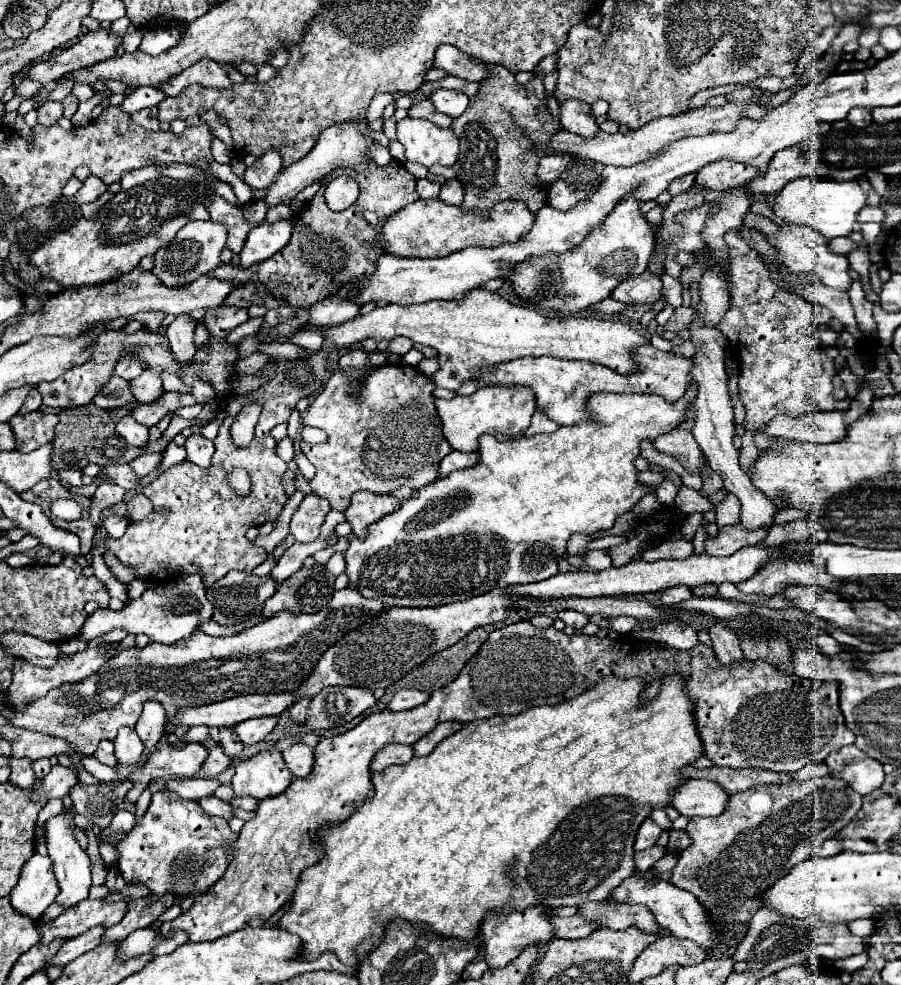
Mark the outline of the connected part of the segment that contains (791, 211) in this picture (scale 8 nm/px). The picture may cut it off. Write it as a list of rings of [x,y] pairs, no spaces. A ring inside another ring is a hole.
[[[801,177],[783,187],[773,205],[773,213],[789,223],[817,229],[825,239],[853,233],[857,213],[867,207],[867,195],[857,181],[827,181],[823,177]]]

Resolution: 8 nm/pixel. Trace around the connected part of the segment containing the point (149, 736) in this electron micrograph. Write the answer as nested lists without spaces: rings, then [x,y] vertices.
[[[147,701],[143,705],[143,713],[135,725],[135,731],[137,735],[141,737],[143,745],[147,749],[155,749],[157,743],[161,741],[163,737],[163,725],[165,725],[165,711],[163,711],[163,705],[161,703],[155,703],[155,701]]]

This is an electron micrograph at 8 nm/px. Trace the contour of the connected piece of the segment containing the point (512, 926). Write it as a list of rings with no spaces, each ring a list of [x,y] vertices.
[[[543,905],[527,907],[525,911],[515,911],[503,917],[487,917],[479,927],[479,941],[481,941],[481,953],[485,963],[491,969],[505,967],[515,955],[519,955],[527,945],[531,943],[549,943],[553,937],[553,927],[549,923],[549,917],[543,913]]]

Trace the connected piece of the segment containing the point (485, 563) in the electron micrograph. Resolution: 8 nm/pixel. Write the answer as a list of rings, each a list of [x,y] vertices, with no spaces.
[[[691,383],[691,389],[687,389],[685,397],[679,399],[677,403],[669,405],[663,397],[657,395],[613,395],[613,393],[603,393],[603,395],[593,395],[587,401],[587,411],[589,411],[589,419],[579,423],[579,425],[571,425],[571,427],[559,427],[555,433],[549,435],[535,435],[535,437],[521,437],[521,439],[513,439],[513,441],[499,441],[493,435],[481,435],[479,437],[479,463],[475,467],[463,469],[463,471],[455,471],[443,479],[433,481],[431,485],[415,491],[415,497],[409,497],[407,501],[401,501],[399,507],[385,515],[383,519],[375,521],[373,525],[367,527],[367,535],[365,539],[359,539],[357,535],[349,535],[347,537],[347,549],[345,549],[345,563],[347,563],[347,577],[349,577],[349,585],[353,589],[357,589],[363,597],[371,597],[371,599],[381,599],[387,607],[437,607],[437,605],[447,605],[447,603],[455,603],[455,601],[465,601],[477,595],[483,595],[487,591],[491,591],[493,587],[505,587],[505,585],[515,585],[515,583],[535,583],[535,581],[543,581],[549,579],[553,575],[557,575],[557,561],[565,555],[567,549],[567,541],[573,533],[597,533],[603,529],[611,529],[613,521],[627,513],[629,509],[633,509],[633,505],[651,491],[651,487],[643,487],[637,485],[637,469],[633,465],[635,457],[639,455],[639,443],[641,439],[655,439],[663,433],[669,433],[671,429],[677,427],[677,423],[683,423],[683,413],[687,403],[695,401],[695,383]]]

